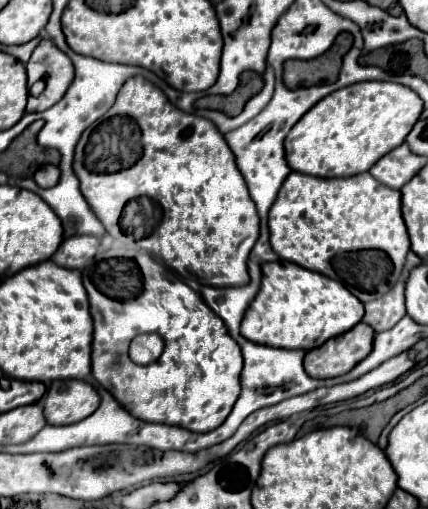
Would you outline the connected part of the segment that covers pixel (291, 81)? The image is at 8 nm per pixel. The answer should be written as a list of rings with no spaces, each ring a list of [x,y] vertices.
[[[341,33],[333,47],[323,53],[321,57],[315,57],[311,61],[287,61],[283,81],[289,89],[303,87],[303,85],[325,85],[337,81],[337,75],[341,71],[341,59],[343,55],[353,47],[353,35]]]

